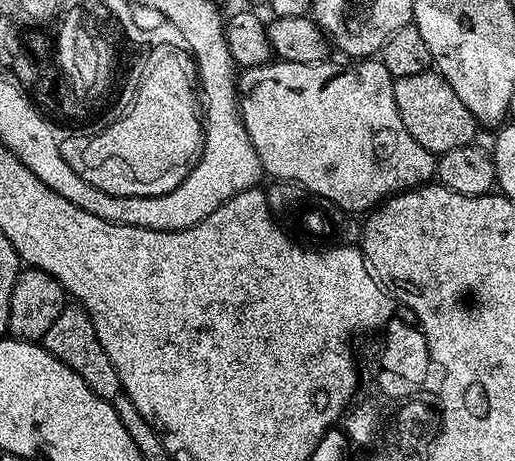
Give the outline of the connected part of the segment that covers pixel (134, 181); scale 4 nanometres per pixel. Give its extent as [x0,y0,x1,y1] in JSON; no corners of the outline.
[76,52,204,196]

